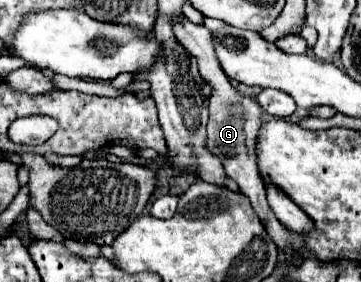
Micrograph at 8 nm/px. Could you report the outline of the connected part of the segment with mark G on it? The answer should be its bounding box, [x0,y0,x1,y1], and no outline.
[176,17,314,257]

